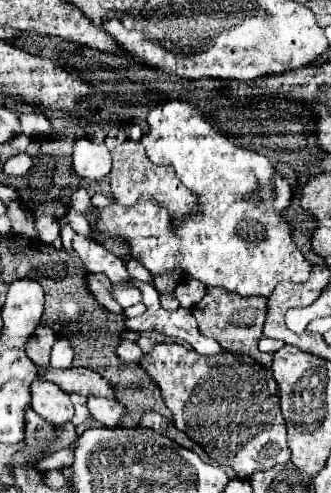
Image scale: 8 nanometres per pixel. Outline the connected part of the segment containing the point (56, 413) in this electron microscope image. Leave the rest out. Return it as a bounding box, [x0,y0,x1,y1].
[30,379,74,427]

